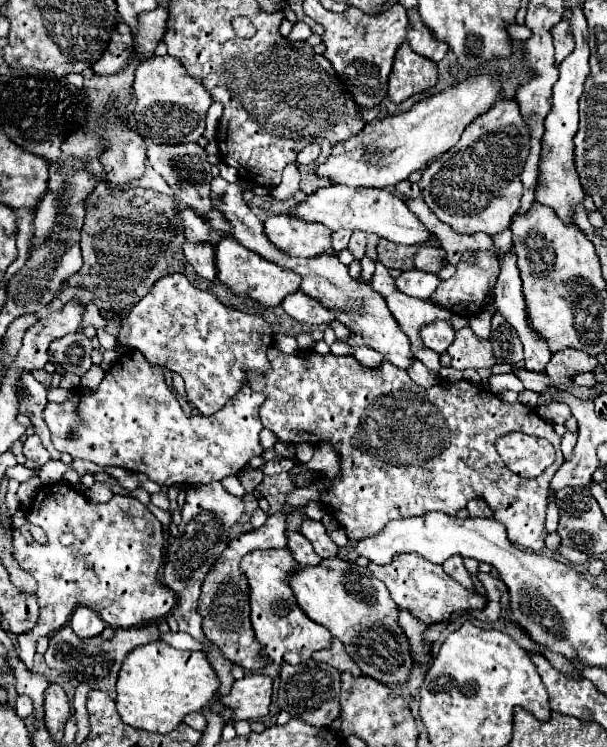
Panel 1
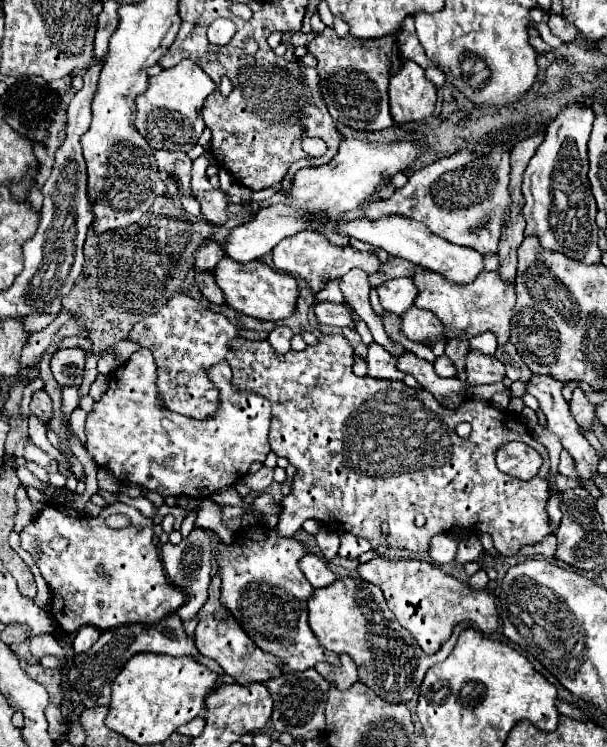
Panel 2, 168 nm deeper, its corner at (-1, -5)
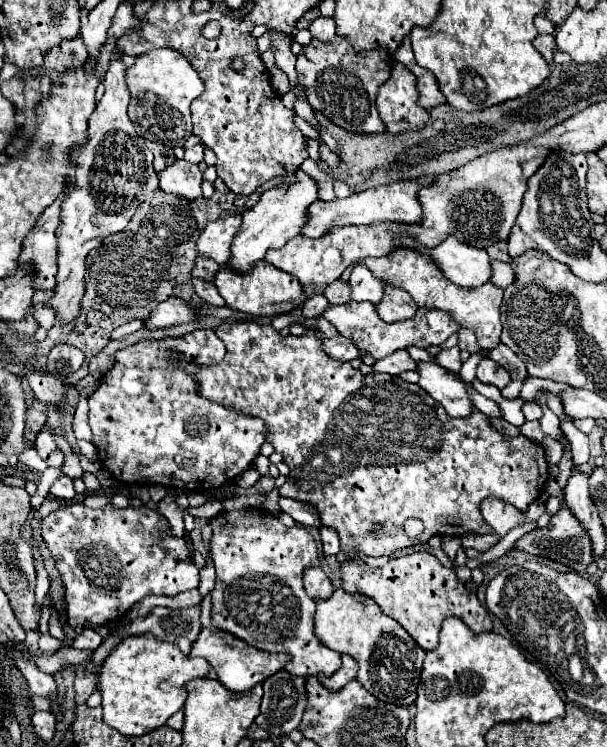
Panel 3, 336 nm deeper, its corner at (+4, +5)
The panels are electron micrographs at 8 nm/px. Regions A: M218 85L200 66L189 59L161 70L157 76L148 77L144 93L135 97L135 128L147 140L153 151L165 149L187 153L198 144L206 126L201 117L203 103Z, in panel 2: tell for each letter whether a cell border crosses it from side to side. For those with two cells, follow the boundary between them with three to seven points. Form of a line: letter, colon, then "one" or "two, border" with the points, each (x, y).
A: one

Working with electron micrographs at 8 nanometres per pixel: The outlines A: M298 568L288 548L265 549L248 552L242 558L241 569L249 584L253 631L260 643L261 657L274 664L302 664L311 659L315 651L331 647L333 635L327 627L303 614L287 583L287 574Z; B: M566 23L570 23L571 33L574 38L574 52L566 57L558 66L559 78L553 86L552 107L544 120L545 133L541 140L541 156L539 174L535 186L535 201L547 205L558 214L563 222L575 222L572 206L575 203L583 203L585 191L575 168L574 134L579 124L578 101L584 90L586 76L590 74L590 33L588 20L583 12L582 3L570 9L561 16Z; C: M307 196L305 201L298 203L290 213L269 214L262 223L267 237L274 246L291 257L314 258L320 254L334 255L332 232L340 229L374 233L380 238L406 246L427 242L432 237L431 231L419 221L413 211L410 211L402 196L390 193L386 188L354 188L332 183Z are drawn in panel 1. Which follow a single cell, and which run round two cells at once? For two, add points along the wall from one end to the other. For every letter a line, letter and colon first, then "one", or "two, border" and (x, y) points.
A: one
B: one
C: two, border (289, 213), (304, 221), (320, 222), (332, 231)

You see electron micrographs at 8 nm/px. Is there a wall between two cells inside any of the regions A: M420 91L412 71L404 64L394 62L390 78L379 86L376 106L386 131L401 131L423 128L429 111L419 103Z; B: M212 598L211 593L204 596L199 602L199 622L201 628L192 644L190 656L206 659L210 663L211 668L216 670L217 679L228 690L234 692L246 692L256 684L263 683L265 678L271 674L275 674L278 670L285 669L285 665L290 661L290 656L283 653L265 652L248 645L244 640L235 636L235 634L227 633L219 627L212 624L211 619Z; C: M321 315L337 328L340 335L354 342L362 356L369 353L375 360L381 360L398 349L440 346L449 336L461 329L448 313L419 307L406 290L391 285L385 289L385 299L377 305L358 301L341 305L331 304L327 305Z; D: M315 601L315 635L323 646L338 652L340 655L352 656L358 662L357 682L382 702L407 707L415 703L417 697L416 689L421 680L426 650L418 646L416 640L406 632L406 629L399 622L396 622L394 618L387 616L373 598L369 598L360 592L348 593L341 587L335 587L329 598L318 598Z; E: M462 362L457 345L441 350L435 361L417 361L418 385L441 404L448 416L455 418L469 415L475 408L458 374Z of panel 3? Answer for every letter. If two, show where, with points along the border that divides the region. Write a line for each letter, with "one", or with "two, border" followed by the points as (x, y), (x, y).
A: one
B: one
C: two, border (375, 305), (374, 309), (377, 314), (389, 323), (412, 317), (419, 307)
D: one
E: two, border (434, 361), (446, 368), (457, 373)

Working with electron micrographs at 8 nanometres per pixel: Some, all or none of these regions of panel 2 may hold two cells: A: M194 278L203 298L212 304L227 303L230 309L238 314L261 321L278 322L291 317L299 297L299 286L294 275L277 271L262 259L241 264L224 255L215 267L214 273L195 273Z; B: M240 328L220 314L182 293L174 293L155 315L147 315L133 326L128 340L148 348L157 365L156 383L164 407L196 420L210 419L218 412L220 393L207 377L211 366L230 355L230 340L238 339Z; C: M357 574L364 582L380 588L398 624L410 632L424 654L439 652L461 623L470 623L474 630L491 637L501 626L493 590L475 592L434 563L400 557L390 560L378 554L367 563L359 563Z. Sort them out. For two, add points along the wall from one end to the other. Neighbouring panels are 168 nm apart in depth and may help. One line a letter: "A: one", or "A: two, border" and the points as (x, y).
A: two, border (214, 273), (214, 280), (222, 291), (225, 302)
B: one
C: one

